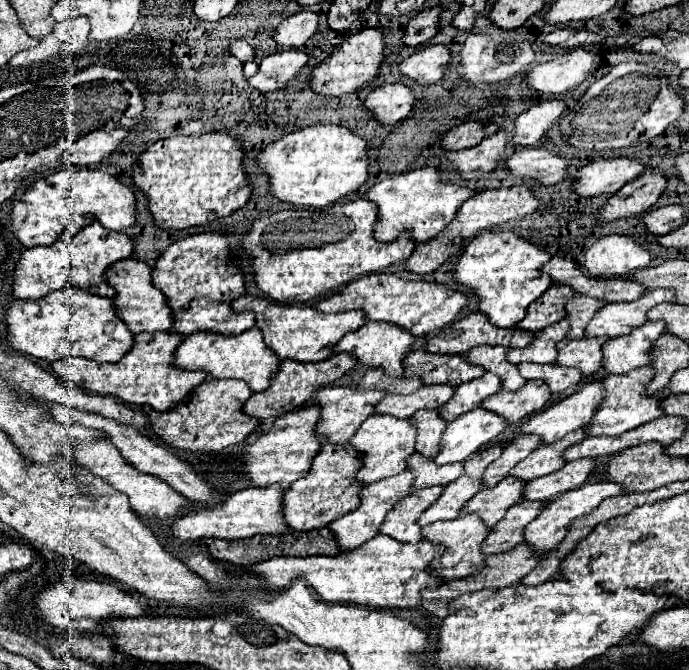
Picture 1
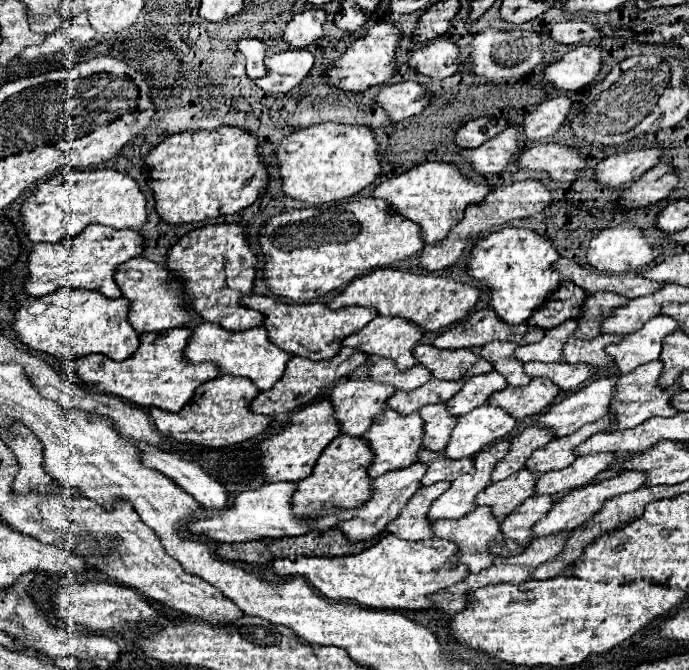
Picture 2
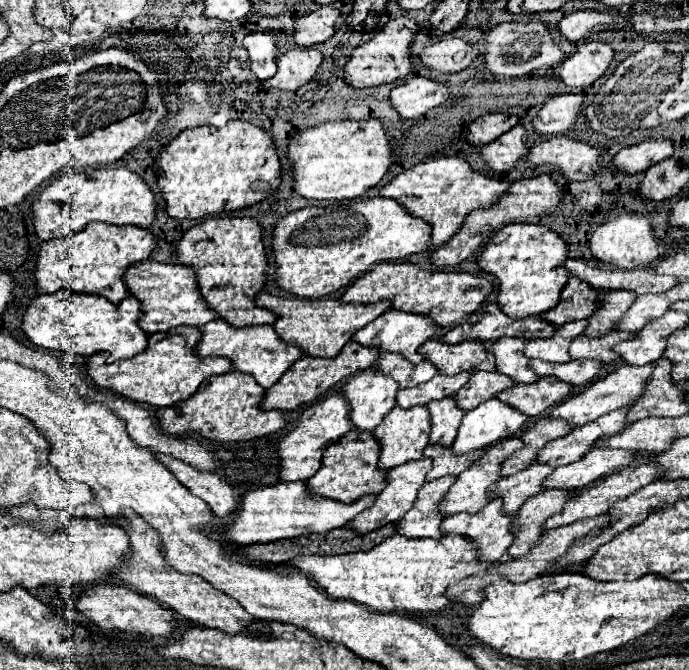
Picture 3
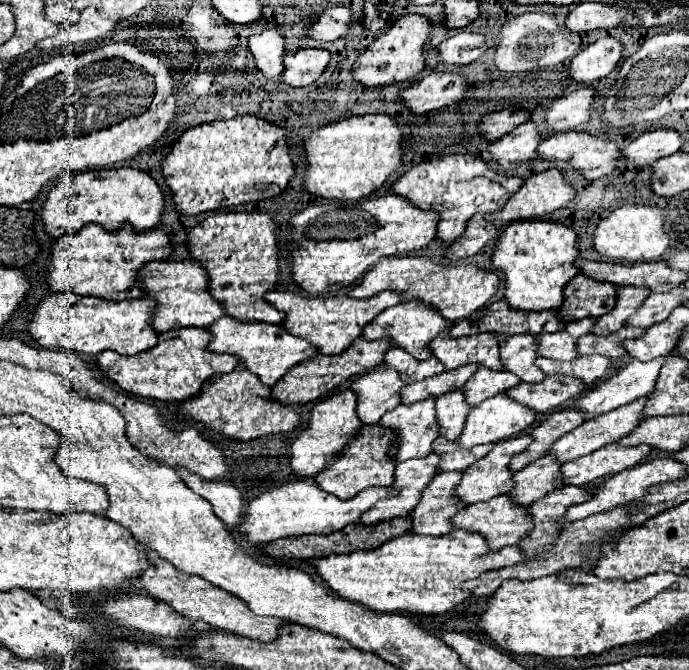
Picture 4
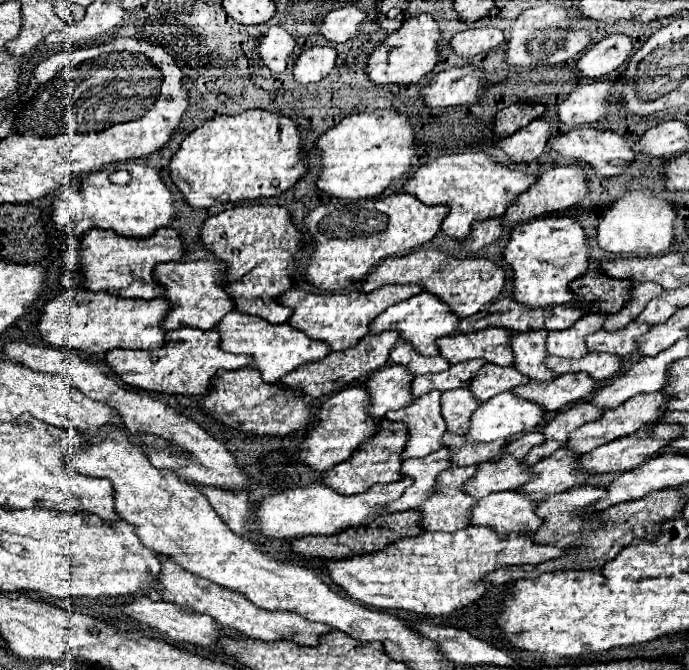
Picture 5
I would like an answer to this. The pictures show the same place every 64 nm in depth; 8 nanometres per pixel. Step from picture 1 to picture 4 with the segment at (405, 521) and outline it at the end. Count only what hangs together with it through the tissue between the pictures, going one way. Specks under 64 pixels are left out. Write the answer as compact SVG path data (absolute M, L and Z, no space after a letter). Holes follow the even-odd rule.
M440 472L434 476L432 484L424 488L420 504L412 510L412 532L444 536L450 534L456 526L452 518L464 508L456 498L456 486L462 480L464 472Z

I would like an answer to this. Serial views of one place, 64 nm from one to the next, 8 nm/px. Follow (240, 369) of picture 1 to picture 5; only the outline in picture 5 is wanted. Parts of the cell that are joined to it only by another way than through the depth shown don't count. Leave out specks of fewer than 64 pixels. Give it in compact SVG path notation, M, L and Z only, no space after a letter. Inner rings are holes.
M238 310L224 316L224 320L220 320L220 326L216 326L216 330L220 330L222 334L220 346L234 354L250 354L254 358L252 366L262 372L262 378L266 382L278 382L282 376L298 368L300 364L318 362L332 352L328 342L314 340L306 336L306 332L298 332L298 328L290 326L288 322L268 324L266 320L260 320L258 316L248 316Z

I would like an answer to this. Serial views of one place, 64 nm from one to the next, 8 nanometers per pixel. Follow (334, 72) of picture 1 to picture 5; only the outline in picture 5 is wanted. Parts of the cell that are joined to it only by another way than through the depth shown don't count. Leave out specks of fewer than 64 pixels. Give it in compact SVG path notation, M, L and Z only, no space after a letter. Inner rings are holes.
M416 14L406 18L404 24L372 52L366 74L374 84L418 84L440 62L440 28L436 20L430 14Z

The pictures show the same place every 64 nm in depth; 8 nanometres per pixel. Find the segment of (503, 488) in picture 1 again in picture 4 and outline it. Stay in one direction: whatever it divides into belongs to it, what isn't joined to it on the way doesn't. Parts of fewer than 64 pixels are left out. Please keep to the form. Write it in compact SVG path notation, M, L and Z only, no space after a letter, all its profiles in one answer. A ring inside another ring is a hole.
M552 454L528 464L524 470L516 472L516 488L512 488L510 496L516 498L518 504L530 506L532 502L544 498L552 490L564 486L564 480L560 478L560 468L562 462Z

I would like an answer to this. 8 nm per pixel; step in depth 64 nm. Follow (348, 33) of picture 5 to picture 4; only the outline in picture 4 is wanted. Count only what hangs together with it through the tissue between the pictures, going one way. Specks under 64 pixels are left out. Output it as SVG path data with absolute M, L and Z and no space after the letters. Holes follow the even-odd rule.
M332 6L324 10L318 20L310 28L310 36L324 42L334 42L342 38L352 24L352 8L350 6Z

